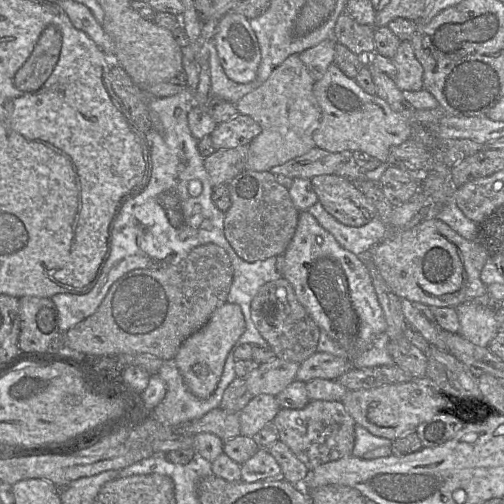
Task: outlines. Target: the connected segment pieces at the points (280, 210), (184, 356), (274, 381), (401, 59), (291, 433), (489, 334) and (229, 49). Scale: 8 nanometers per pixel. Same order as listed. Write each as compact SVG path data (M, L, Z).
M244 170L228 182L232 205L225 212L224 232L235 252L247 262L256 262L284 254L294 237L300 211L295 207L289 190L276 181L270 171Z
M226 302L214 311L206 325L184 340L175 356L175 363L187 388L197 398L205 400L214 393L222 377L228 353L245 329L241 307Z
M275 358L260 364L244 377L247 387L255 397L259 394L276 396L296 380L296 374L301 363Z
M409 41L400 42L393 58L397 69L394 83L401 91L419 91L423 89L423 68L414 55Z
M325 400L310 401L302 409L281 408L273 421L279 440L286 444L310 471L327 462L352 455L355 424L342 401Z
M470 300L455 309L460 324L458 334L475 345L488 347L499 333L493 302Z
M228 12L219 21L213 39L220 64L229 79L249 83L256 78L261 50L248 18Z

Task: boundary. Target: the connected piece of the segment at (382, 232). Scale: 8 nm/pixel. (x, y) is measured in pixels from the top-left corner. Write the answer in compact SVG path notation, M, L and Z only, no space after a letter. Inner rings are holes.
M319 201L312 205L308 211L325 230L334 236L341 247L357 256L369 251L388 234L388 228L378 216L362 227L351 227L335 219Z

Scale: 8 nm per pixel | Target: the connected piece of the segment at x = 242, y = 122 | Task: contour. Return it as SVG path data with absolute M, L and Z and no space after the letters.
M238 113L228 121L218 124L210 136L216 151L248 145L261 131L261 126L253 118Z

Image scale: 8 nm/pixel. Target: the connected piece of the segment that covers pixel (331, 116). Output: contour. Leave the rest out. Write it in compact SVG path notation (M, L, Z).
M335 63L330 64L324 76L314 83L313 94L321 109L320 125L313 133L316 147L332 153L362 151L386 164L389 164L390 149L411 139L415 125L431 126L441 118L449 116L440 106L430 110L417 110L411 106L404 112L395 112L377 95L364 92L356 81L348 78Z

